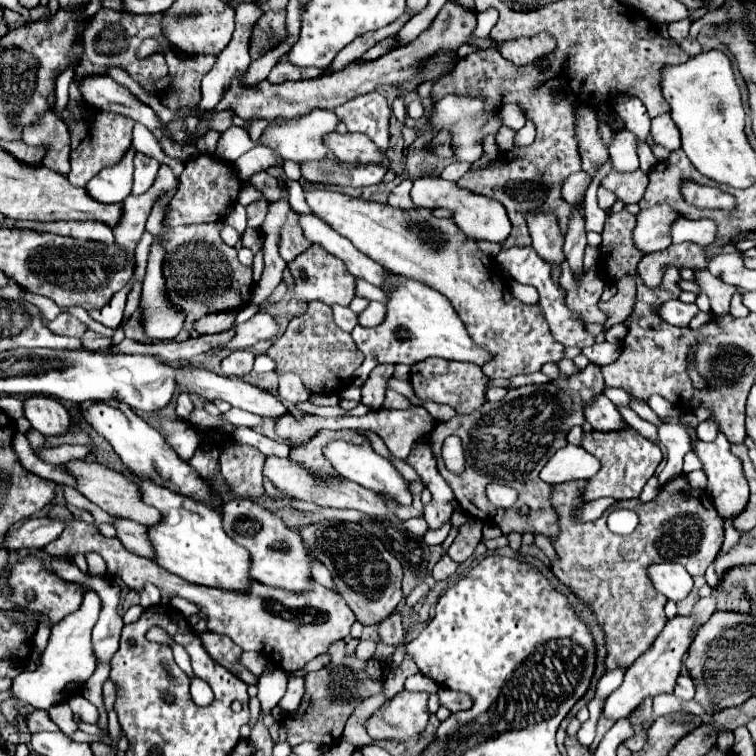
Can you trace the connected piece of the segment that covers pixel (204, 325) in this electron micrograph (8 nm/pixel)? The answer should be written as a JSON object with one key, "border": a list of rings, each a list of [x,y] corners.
{"border":[[[210,313],[194,323],[194,331],[198,331],[200,335],[222,333],[234,327],[234,319],[236,319],[234,313]]]}

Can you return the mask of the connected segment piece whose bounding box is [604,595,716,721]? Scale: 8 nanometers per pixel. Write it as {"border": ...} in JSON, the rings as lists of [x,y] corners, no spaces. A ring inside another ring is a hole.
{"border":[[[708,595],[708,597],[702,597],[698,599],[698,603],[692,607],[692,613],[688,617],[676,617],[672,621],[666,623],[666,627],[662,629],[662,633],[656,637],[656,641],[652,643],[652,647],[642,653],[636,661],[634,661],[634,667],[630,667],[626,671],[626,677],[624,677],[624,683],[614,691],[610,693],[610,697],[606,699],[606,705],[604,705],[604,715],[608,719],[622,719],[626,715],[630,715],[630,711],[634,711],[634,707],[642,701],[642,697],[654,697],[658,693],[672,693],[674,691],[674,683],[676,683],[676,677],[680,675],[680,661],[682,661],[682,655],[688,651],[690,643],[694,641],[694,635],[698,631],[698,627],[702,627],[702,623],[706,623],[710,619],[710,615],[716,611],[714,607],[716,603],[716,595]]]}

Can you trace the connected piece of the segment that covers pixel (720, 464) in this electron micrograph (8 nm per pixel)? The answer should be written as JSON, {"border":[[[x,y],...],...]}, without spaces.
{"border":[[[720,431],[718,437],[712,441],[712,443],[704,443],[704,441],[694,441],[694,453],[700,457],[702,465],[704,465],[704,473],[708,475],[708,485],[706,485],[706,491],[708,495],[712,497],[712,503],[714,503],[714,509],[718,511],[718,515],[724,519],[724,521],[734,521],[744,509],[746,509],[746,503],[748,503],[748,483],[746,483],[746,477],[742,473],[742,463],[736,455],[730,453],[730,443],[726,439],[726,435]]]}

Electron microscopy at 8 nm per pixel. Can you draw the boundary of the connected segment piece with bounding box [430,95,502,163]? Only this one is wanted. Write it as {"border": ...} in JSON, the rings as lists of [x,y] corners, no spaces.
{"border":[[[446,95],[444,99],[434,103],[434,113],[430,119],[430,129],[432,131],[442,131],[450,129],[452,131],[452,141],[454,141],[454,151],[458,161],[468,161],[474,163],[480,159],[480,147],[482,147],[482,137],[488,133],[496,133],[500,129],[500,113],[486,113],[484,103],[480,99],[470,99],[470,97],[456,97],[456,95]]]}

